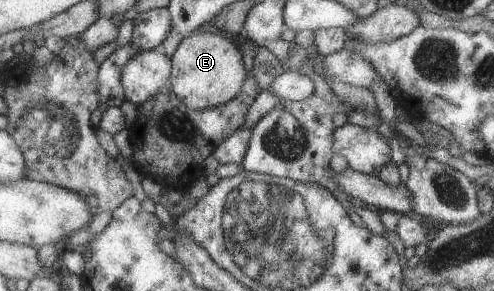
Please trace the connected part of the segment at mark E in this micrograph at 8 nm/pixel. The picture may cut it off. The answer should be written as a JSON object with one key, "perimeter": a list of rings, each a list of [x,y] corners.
{"perimeter":[[[209,27],[191,33],[177,45],[170,58],[170,90],[189,109],[206,110],[231,101],[248,74],[234,38]]]}

